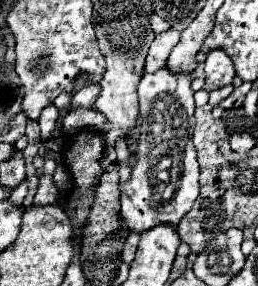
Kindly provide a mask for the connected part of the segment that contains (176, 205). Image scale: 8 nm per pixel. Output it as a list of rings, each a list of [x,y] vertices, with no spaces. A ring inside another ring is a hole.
[[[160,69],[156,73],[144,73],[138,85],[140,97],[140,115],[142,115],[142,133],[138,141],[138,161],[132,167],[130,181],[122,187],[120,203],[122,203],[122,221],[130,231],[144,233],[156,225],[172,225],[176,227],[178,221],[192,209],[194,199],[198,197],[198,177],[200,167],[196,161],[196,149],[192,143],[192,129],[194,129],[194,91],[190,89],[188,75],[174,75],[168,69]]]

